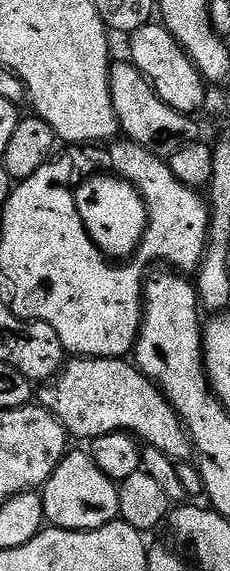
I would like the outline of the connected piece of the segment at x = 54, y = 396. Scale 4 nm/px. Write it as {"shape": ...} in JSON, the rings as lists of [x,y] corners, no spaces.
{"shape":[[[77,357],[66,360],[62,370],[52,383],[40,390],[39,404],[55,415],[70,438],[78,437],[82,443],[88,443],[99,435],[127,432],[134,434],[138,441],[148,448],[157,449],[172,461],[185,463],[194,456],[193,442],[173,404],[165,398],[165,394],[157,388],[150,377],[144,377],[132,360],[120,357]]]}

